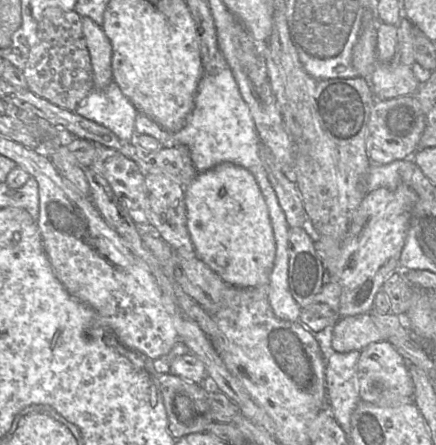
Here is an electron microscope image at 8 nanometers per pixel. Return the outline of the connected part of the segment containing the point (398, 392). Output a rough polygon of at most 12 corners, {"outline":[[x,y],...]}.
{"outline":[[388,341],[360,351],[361,401],[414,400],[408,362]]}

